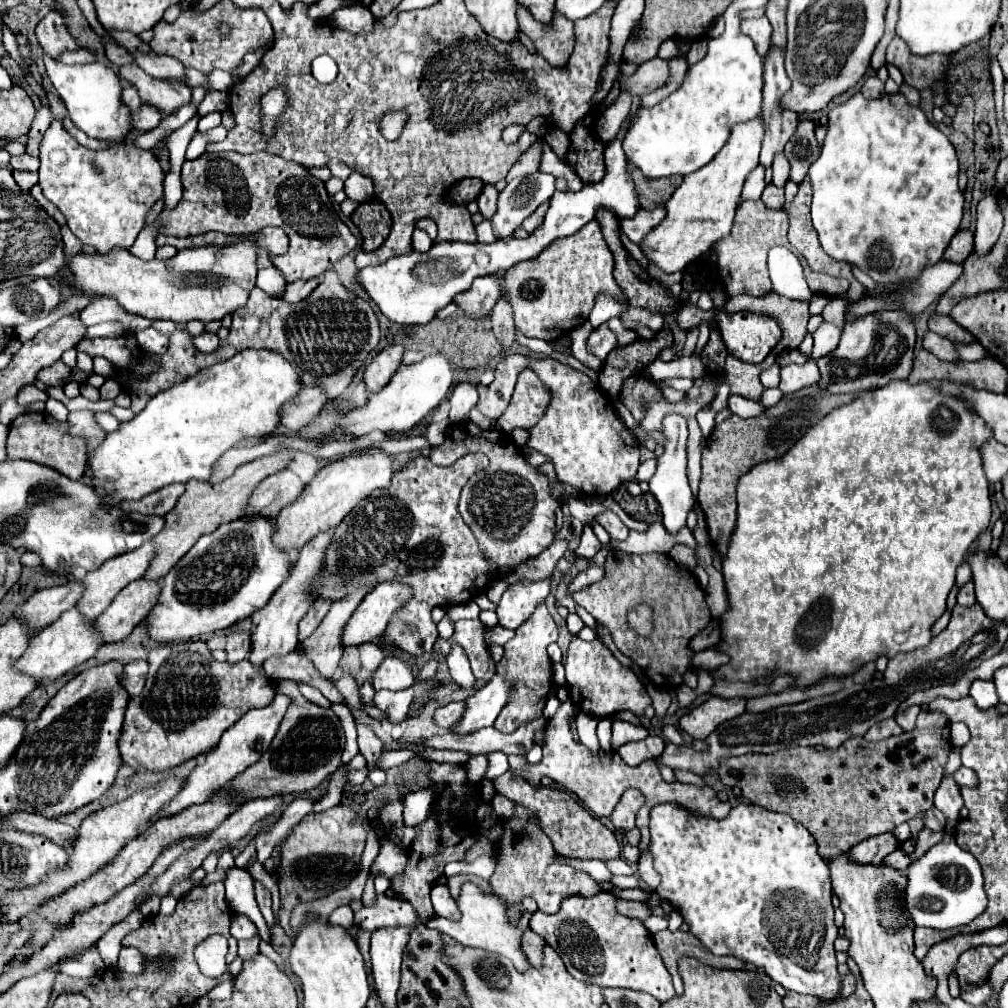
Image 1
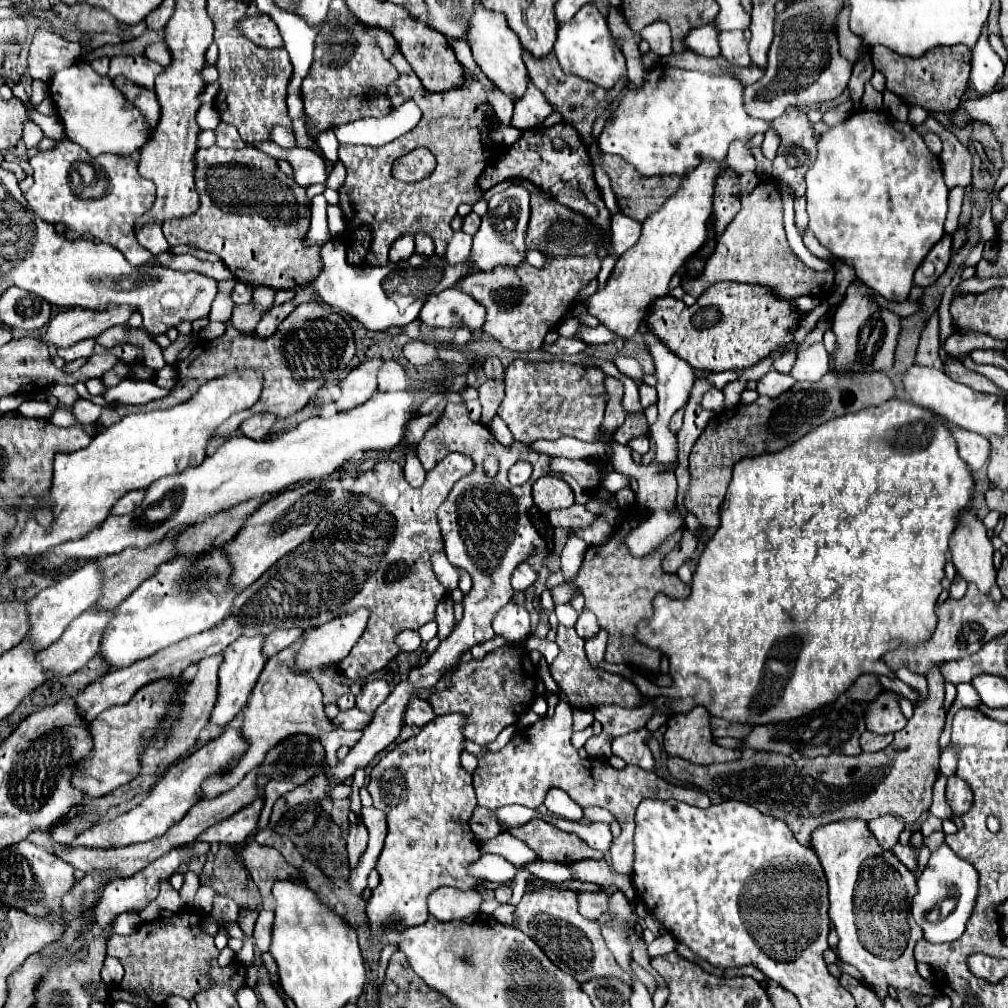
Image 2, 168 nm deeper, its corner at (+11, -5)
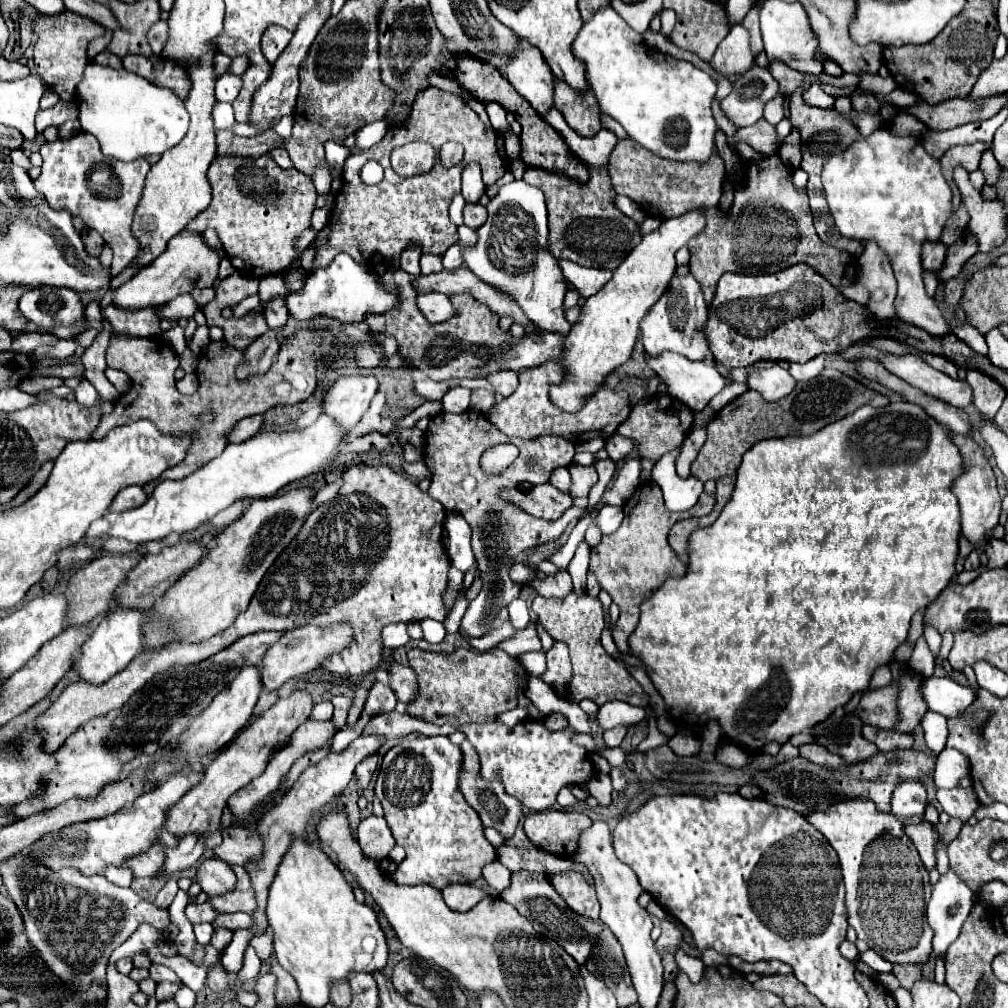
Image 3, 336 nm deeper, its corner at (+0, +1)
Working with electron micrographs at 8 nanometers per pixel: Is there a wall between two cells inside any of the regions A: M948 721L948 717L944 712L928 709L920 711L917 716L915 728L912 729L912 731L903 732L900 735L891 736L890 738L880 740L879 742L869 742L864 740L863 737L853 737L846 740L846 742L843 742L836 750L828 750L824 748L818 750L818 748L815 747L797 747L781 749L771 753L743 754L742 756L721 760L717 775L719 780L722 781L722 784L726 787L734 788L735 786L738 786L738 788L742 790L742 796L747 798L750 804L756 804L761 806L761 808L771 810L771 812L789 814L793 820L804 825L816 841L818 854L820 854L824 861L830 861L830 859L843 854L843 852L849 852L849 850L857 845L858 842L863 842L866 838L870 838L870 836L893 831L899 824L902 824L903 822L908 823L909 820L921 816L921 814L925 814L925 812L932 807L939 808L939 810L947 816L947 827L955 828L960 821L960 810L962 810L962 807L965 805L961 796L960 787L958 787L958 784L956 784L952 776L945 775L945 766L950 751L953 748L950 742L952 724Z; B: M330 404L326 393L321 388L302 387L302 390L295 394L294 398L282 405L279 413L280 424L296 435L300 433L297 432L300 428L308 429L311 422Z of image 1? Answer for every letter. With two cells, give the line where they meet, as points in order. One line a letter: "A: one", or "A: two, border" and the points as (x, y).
A: two, border (944, 774), (938, 788), (934, 792), (934, 806)
B: one

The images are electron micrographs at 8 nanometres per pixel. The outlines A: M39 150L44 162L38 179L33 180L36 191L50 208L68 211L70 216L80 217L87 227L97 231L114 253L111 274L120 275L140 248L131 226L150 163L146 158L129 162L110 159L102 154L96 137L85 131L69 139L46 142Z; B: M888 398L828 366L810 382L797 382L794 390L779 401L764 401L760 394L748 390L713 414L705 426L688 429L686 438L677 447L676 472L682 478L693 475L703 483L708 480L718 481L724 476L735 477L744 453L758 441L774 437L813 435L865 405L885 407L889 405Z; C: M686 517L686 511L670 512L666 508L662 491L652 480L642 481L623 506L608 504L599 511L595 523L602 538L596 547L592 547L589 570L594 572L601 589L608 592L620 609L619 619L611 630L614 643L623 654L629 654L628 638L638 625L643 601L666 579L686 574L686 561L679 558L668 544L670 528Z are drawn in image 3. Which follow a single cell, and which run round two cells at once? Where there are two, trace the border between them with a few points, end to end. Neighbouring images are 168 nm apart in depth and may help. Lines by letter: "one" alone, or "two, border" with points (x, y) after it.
A: one
B: two, border (706, 425), (706, 438), (691, 463), (691, 474)
C: two, border (623, 506), (623, 517), (617, 529), (602, 534)

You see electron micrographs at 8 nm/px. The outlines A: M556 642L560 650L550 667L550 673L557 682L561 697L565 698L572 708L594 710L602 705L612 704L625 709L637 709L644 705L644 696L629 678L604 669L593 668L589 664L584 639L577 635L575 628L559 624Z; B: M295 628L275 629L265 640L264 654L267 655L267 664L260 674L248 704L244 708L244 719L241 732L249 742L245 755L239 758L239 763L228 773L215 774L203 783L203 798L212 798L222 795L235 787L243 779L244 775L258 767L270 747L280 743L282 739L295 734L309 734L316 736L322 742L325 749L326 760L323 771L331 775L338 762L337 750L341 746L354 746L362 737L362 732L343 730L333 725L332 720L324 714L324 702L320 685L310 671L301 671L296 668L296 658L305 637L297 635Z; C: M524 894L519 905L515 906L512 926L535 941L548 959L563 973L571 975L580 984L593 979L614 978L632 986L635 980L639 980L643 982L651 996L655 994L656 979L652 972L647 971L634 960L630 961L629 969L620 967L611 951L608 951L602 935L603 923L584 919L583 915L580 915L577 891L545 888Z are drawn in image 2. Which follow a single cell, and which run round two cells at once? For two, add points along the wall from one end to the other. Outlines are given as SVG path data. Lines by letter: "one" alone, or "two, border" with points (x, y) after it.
A: one
B: two, border (297, 635), (289, 644), (268, 658)
C: one

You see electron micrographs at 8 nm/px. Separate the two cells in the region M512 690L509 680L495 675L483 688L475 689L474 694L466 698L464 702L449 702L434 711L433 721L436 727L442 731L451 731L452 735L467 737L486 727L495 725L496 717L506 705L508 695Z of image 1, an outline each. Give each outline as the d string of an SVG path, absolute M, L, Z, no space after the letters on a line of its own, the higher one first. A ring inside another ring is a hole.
M495 675L480 690L475 689L474 694L464 700L462 718L452 727L451 734L467 737L478 730L493 727L511 690L511 682L499 675Z
M449 702L434 711L433 721L436 727L442 731L451 731L459 718L462 718L465 705L463 702Z

